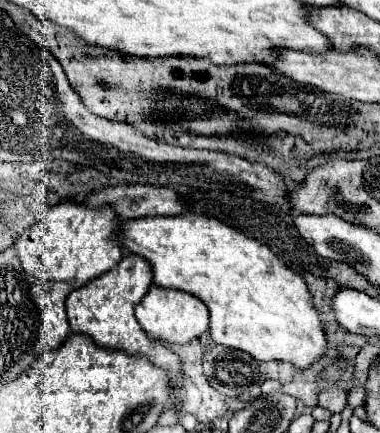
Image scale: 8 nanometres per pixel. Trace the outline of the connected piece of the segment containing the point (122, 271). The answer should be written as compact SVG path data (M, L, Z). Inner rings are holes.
M125 255L119 261L115 271L87 283L85 287L75 289L67 301L67 319L73 333L85 333L97 347L125 351L127 355L141 355L147 357L155 367L165 369L169 375L169 391L177 391L177 379L183 373L183 363L179 355L175 355L169 347L153 341L145 335L135 319L135 305L143 299L147 289L151 287L151 273L147 271L147 263L143 259L135 259L135 255Z

